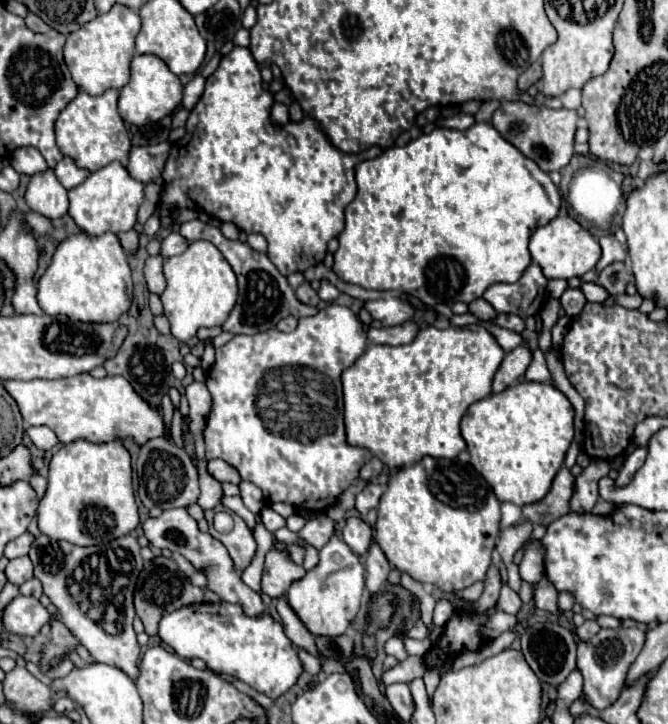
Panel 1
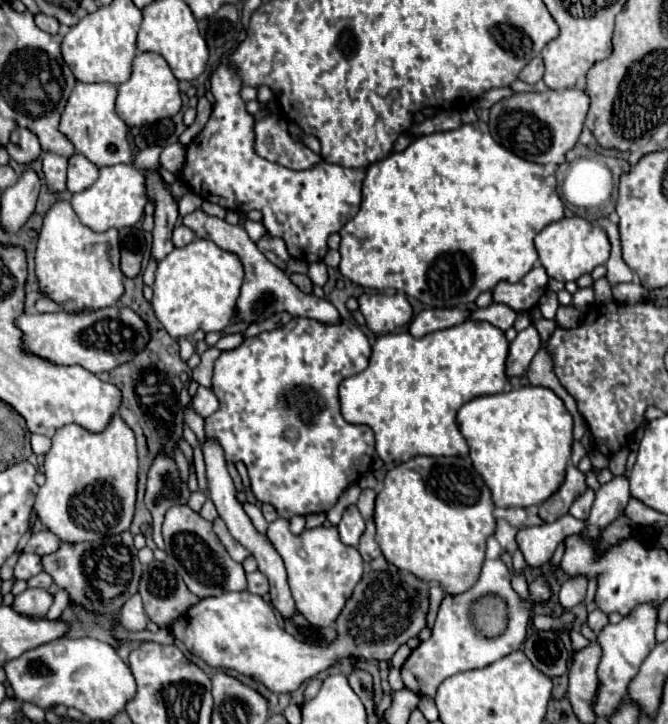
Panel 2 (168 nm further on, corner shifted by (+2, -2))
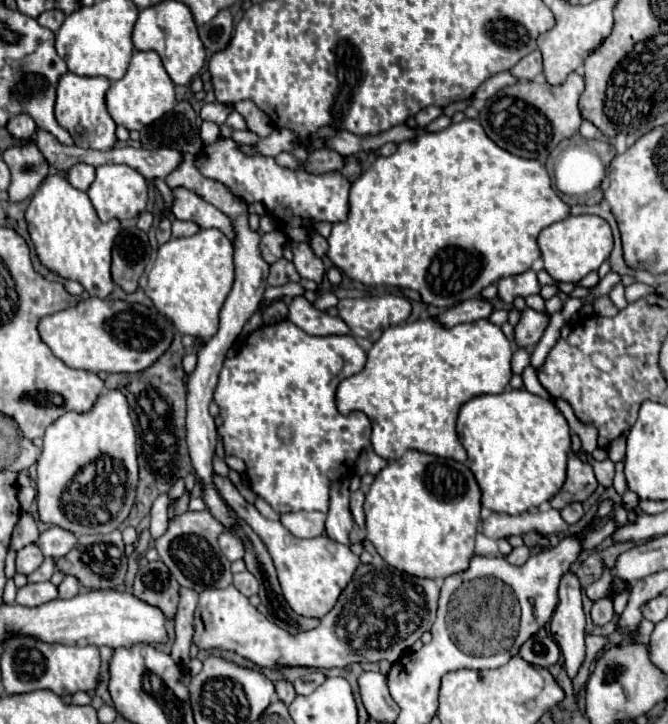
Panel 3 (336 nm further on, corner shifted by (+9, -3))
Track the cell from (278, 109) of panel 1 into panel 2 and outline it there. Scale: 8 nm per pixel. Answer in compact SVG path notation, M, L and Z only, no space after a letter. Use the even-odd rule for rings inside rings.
M267 116L255 124L255 152L271 162L291 170L307 170L321 162L321 156L311 152L305 144L291 138L287 122L277 116Z

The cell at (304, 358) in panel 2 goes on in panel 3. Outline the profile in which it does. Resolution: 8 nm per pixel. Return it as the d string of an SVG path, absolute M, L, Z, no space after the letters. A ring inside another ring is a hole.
M284 319L276 325L264 325L260 329L256 329L254 333L248 335L246 343L240 347L240 351L234 355L234 357L228 357L222 365L222 371L220 371L220 377L218 377L218 385L214 389L214 401L218 403L220 407L220 417L222 417L222 425L218 427L218 435L222 437L222 443L224 443L224 451L226 455L234 455L234 457L240 457L244 463L246 463L246 477L248 477L248 483L252 487L252 491L262 497L276 513L296 513L296 511L322 511L326 513L328 511L328 505L330 505L330 485L334 483L334 479L340 479L344 475L348 475L350 471L354 473L354 465L362 453L364 447L370 447L370 421L364 413L352 413L348 417L340 415L338 409L336 409L336 401L334 401L334 393L336 393L336 387L338 387L338 379L340 377L350 377L358 371L364 369L364 363L366 363L366 353L362 351L362 347L356 343L356 339L352 335L328 335L328 337L314 337L314 335L308 335L304 333L302 329L298 329L292 321Z

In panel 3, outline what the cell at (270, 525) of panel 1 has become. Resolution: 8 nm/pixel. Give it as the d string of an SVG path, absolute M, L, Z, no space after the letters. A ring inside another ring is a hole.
M214 475L214 483L218 491L222 493L222 497L226 499L226 503L234 509L234 513L240 519L244 519L268 547L268 553L276 565L276 573L278 573L284 599L292 607L292 611L302 617L322 619L336 605L342 589L350 583L356 567L360 565L360 559L350 551L348 545L330 541L330 537L326 535L312 537L312 539L294 537L280 521L270 521L262 517L254 505L246 503L246 499L236 491L230 479Z

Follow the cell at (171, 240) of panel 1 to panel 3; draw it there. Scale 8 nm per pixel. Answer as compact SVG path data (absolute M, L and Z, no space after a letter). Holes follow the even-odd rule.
M174 221L172 223L172 237L178 239L178 237L190 237L198 233L198 225L194 225L192 221Z

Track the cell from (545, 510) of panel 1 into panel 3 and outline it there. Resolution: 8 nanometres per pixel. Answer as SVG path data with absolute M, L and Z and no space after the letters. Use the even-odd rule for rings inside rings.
M570 453L570 457L568 457L568 473L566 475L568 475L566 483L550 499L550 505L554 509L562 509L574 501L582 503L584 499L588 499L594 493L594 489L598 485L592 467L588 463L582 463L574 453Z

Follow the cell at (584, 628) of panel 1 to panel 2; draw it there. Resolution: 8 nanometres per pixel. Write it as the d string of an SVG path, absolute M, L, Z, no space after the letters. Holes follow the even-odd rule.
M597 608L597 610L593 610L593 612L589 614L587 624L595 630L595 634L599 634L599 632L601 632L601 628L605 628L605 626L609 624L609 618L607 618L607 614L605 614L605 612L601 612L601 610Z

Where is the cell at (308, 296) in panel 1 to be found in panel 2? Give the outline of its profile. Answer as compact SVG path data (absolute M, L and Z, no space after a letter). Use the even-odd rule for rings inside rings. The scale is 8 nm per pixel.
M289 274L289 278L291 278L291 282L301 290L301 292L307 292L307 294L311 294L311 288L313 288L313 282L309 280L309 276L307 274Z

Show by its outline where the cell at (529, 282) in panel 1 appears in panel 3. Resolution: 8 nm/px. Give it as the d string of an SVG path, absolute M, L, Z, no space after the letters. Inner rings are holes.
M532 269L498 281L498 299L504 303L512 303L516 297L528 297L536 293L540 293L540 283Z

